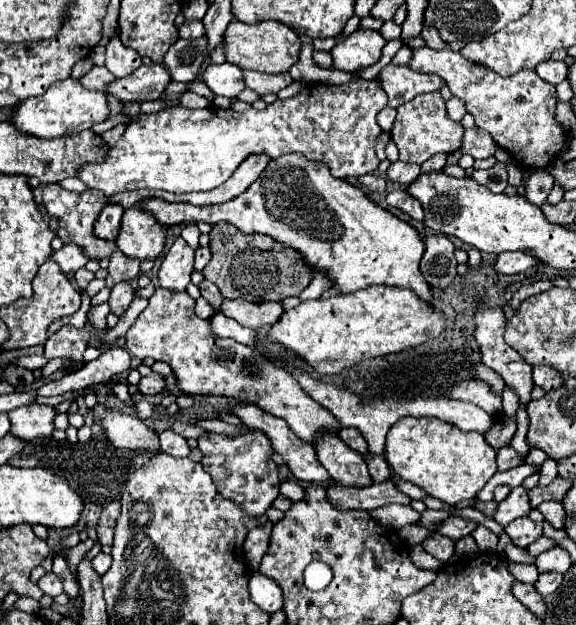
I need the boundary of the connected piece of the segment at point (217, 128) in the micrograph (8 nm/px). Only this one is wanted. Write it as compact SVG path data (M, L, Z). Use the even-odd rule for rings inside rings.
M375 79L365 81L349 81L341 85L331 85L323 81L305 83L303 89L289 99L277 99L275 103L267 105L263 111L249 107L243 113L233 109L187 109L187 107L171 107L159 111L155 115L139 115L129 129L125 129L123 137L117 141L113 149L109 149L107 159L99 165L83 165L79 169L79 179L87 183L91 189L103 191L107 197L119 191L131 189L163 189L171 193L187 193L187 191L211 191L223 185L235 169L253 153L265 153L271 159L287 155L287 153L301 153L311 161L321 161L329 165L331 175L345 179L357 177L365 173L375 173L379 159L375 159L375 141L381 133L377 125L377 113L387 105L387 95L381 91Z

